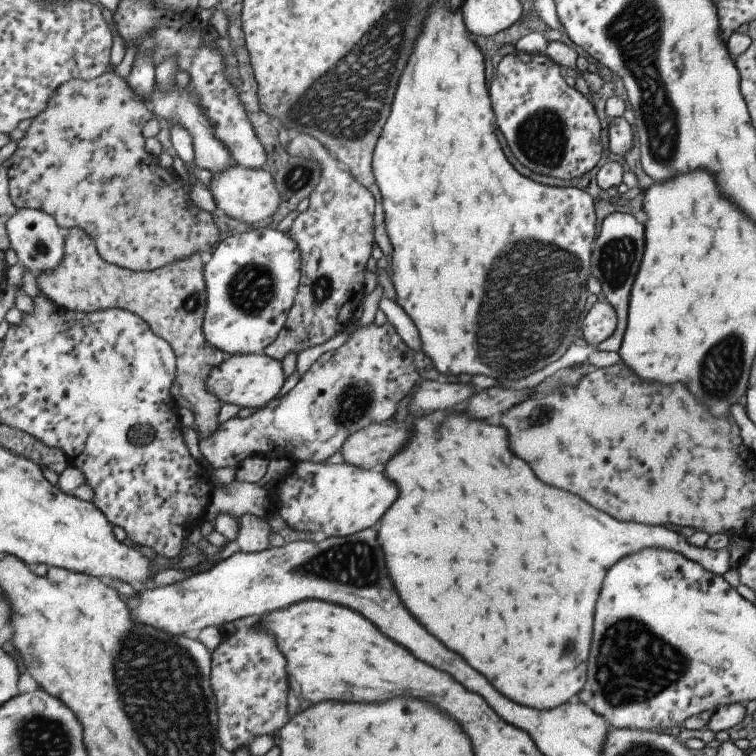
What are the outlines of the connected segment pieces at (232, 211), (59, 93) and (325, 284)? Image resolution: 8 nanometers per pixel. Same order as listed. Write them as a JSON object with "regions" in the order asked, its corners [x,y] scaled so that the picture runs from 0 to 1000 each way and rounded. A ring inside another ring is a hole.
{"regions":[[[[308,216],[307,221],[295,224],[291,229],[279,229],[279,238],[272,246],[286,275],[303,288],[325,292],[329,299],[353,291],[368,276],[370,262],[362,250],[361,234],[348,224],[328,224]]],[[[151,94],[136,97],[118,106],[94,104],[85,108],[71,119],[62,140],[49,153],[42,156],[40,167],[33,173],[33,180],[22,187],[22,197],[9,208],[4,218],[11,233],[11,255],[20,275],[42,275],[56,278],[71,288],[79,303],[107,303],[124,321],[126,331],[139,347],[159,352],[172,358],[201,358],[222,348],[242,344],[250,337],[280,331],[282,323],[290,315],[288,299],[282,294],[282,287],[262,272],[258,272],[250,262],[254,241],[231,237],[220,229],[220,222],[209,220],[209,210],[190,197],[190,183],[187,179],[187,168],[197,156],[200,148],[196,139],[176,130],[173,119],[168,114],[167,104],[152,101]]],[[[384,176],[384,187],[377,196],[385,206],[419,209],[425,214],[423,237],[409,255],[407,274],[388,291],[380,310],[392,320],[397,333],[397,366],[388,402],[380,414],[376,430],[366,444],[347,463],[351,471],[372,479],[380,466],[398,466],[411,458],[427,455],[448,439],[456,438],[464,427],[464,419],[479,398],[481,389],[483,347],[489,339],[495,323],[495,262],[491,254],[474,242],[448,218],[440,206],[430,202],[421,185],[410,180]]]]}

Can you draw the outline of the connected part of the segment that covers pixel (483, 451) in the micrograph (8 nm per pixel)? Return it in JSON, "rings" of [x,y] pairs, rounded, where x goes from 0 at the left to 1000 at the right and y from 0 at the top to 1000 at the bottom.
{"rings":[[[578,542],[578,545],[549,553],[544,561],[538,561],[538,566],[544,571],[541,582],[509,614],[509,630],[515,630],[515,635],[528,646],[525,648],[528,656],[525,656],[525,664],[520,664],[520,669],[515,669],[515,675],[509,675],[509,680],[501,690],[501,701],[499,701],[499,714],[509,733],[509,749],[515,754],[515,767],[517,767],[525,788],[530,791],[533,802],[546,812],[546,817],[552,817],[552,823],[557,823],[557,828],[570,841],[581,844],[594,860],[610,865],[610,870],[615,870],[615,876],[620,881],[626,881],[626,886],[631,886],[634,892],[647,897],[649,907],[657,915],[663,915],[665,921],[671,921],[673,926],[679,926],[684,931],[724,939],[724,937],[734,937],[734,934],[750,929],[755,921],[761,921],[771,910],[774,873],[776,873],[779,844],[782,844],[784,802],[787,802],[795,770],[798,770],[803,754],[811,749],[811,743],[816,743],[827,733],[837,733],[851,725],[877,725],[877,728],[896,730],[915,743],[927,746],[930,754],[938,754],[938,757],[954,762],[966,754],[964,729],[968,722],[989,728],[997,721],[993,712],[988,712],[988,709],[967,706],[967,717],[960,726],[946,730],[946,728],[930,728],[927,724],[919,725],[919,722],[909,720],[906,713],[890,701],[882,701],[877,696],[853,696],[853,693],[833,689],[819,689],[808,685],[806,680],[784,672],[780,667],[774,667],[769,659],[763,659],[753,651],[729,648],[729,646],[718,643],[702,627],[702,619],[692,611],[687,611],[687,624],[673,630],[673,606],[684,606],[684,603],[679,603],[671,593],[671,574],[668,574],[671,569],[663,563],[647,563],[636,556],[628,556],[628,553],[618,550],[615,545],[589,550],[589,542]]]}

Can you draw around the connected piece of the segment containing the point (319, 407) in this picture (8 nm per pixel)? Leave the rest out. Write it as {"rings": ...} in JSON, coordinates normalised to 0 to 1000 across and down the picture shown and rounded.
{"rings":[[[493,425],[484,431],[471,433],[472,430],[467,430],[467,440],[451,458],[425,467],[374,525],[368,529],[358,528],[325,553],[306,552],[287,569],[262,581],[266,603],[283,619],[313,620],[321,606],[335,602],[354,608],[381,604],[386,611],[426,612],[451,593],[452,585],[466,571],[517,553],[525,532],[533,526],[533,519],[541,521],[546,508],[554,503],[546,481],[546,466],[530,451],[515,425],[504,430]]]}

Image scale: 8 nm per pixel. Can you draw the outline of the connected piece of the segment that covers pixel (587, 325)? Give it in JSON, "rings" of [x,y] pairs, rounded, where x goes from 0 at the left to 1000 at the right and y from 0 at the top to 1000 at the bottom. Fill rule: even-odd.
{"rings":[[[788,398],[769,426],[769,444],[775,454],[794,455],[815,434],[815,418],[803,399]]]}

